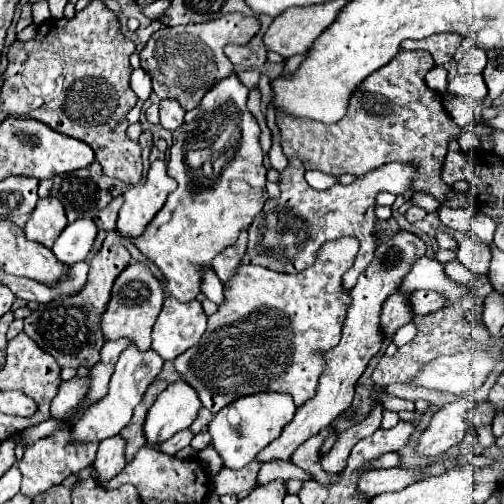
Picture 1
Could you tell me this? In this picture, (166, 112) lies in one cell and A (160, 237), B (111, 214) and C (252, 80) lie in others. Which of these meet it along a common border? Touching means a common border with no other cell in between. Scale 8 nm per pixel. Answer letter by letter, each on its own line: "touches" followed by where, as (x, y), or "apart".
A: touches (181, 123)
B: apart
C: apart

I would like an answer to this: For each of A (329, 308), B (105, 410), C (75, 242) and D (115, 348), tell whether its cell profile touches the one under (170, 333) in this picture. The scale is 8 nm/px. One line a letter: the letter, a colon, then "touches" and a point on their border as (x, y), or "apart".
A: touches (197, 341)
B: touches (157, 354)
C: apart
D: apart

